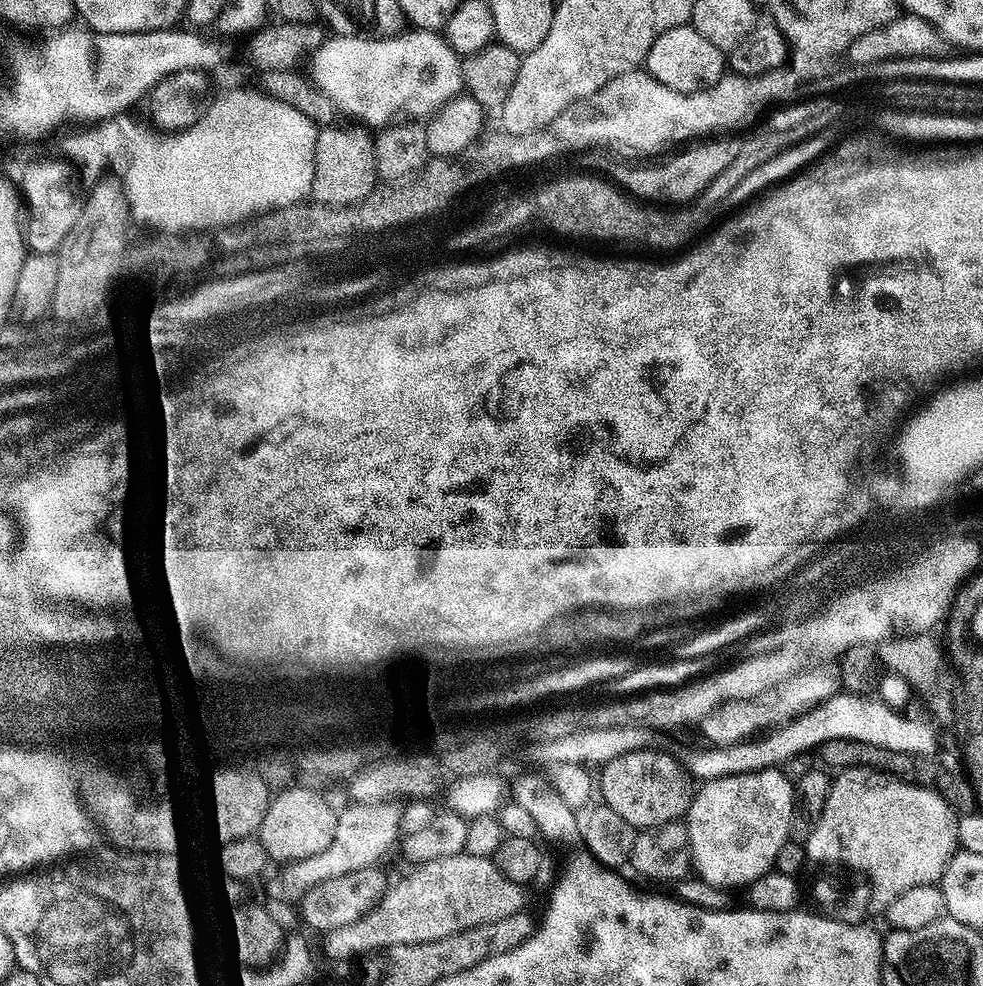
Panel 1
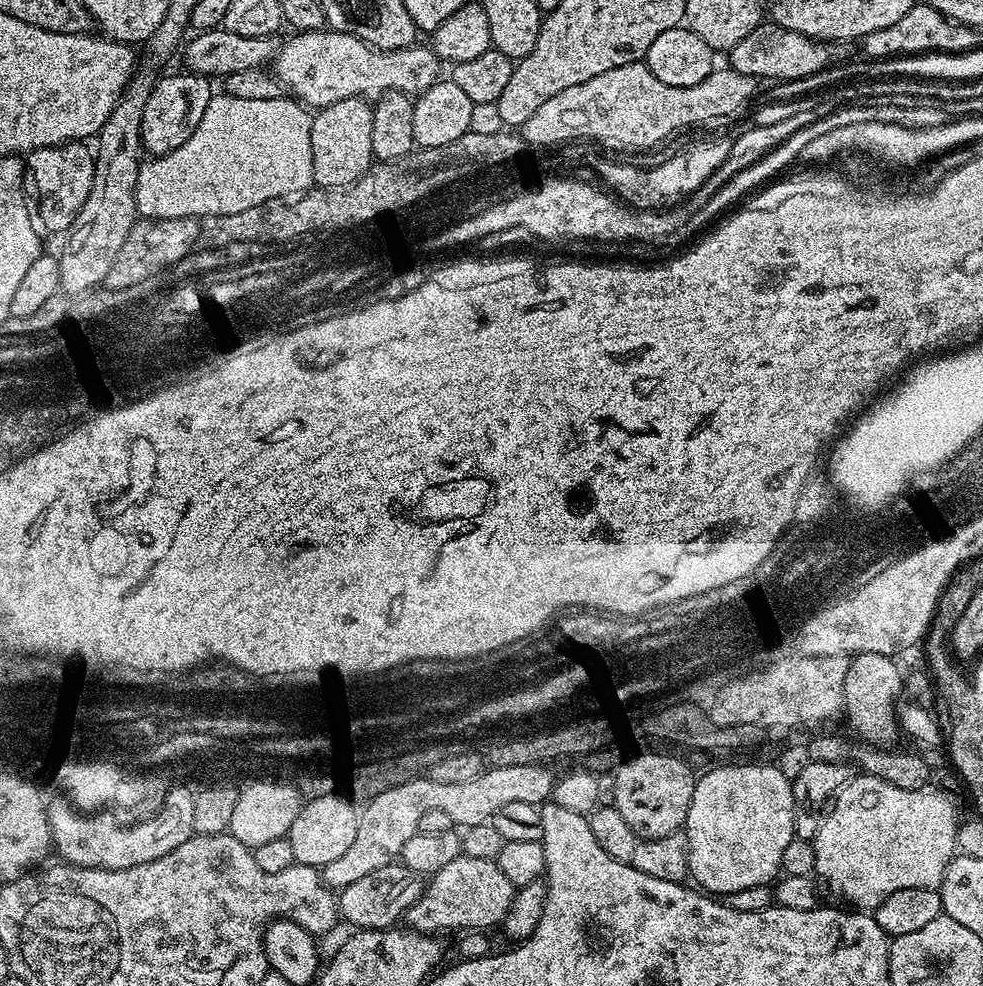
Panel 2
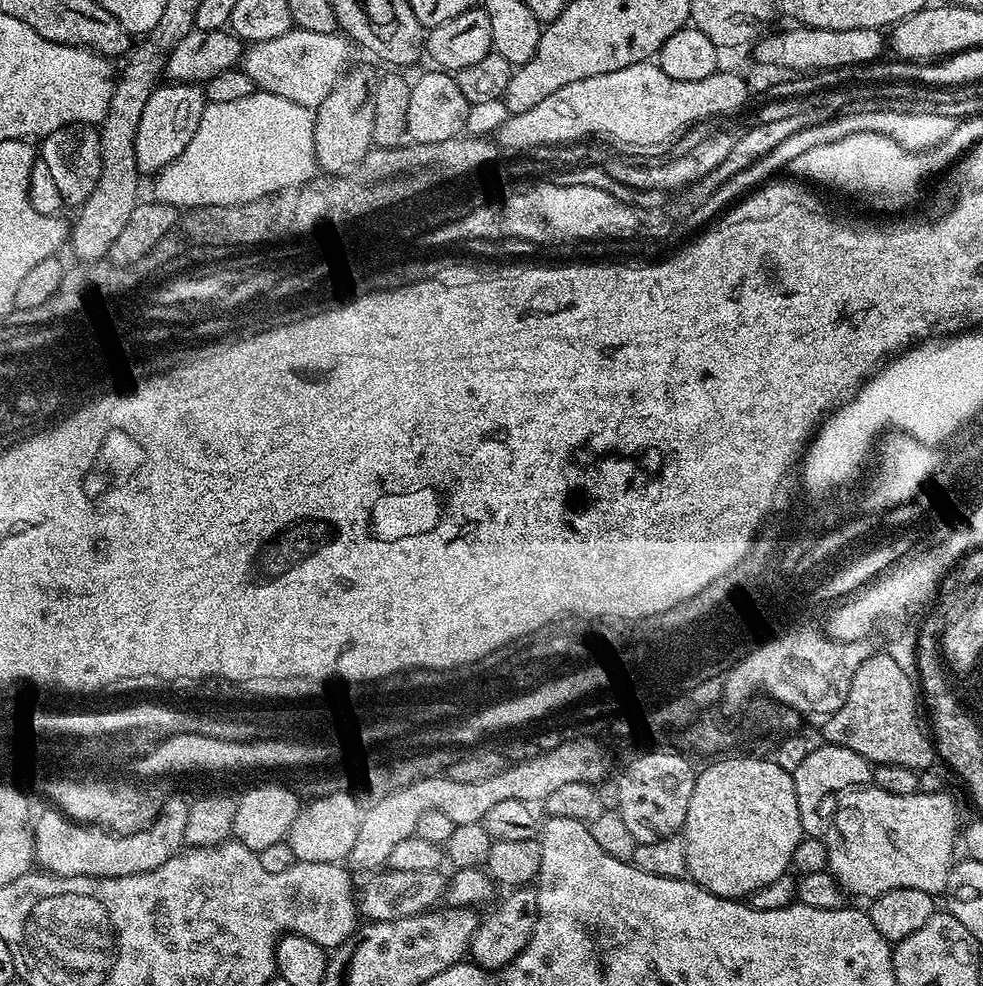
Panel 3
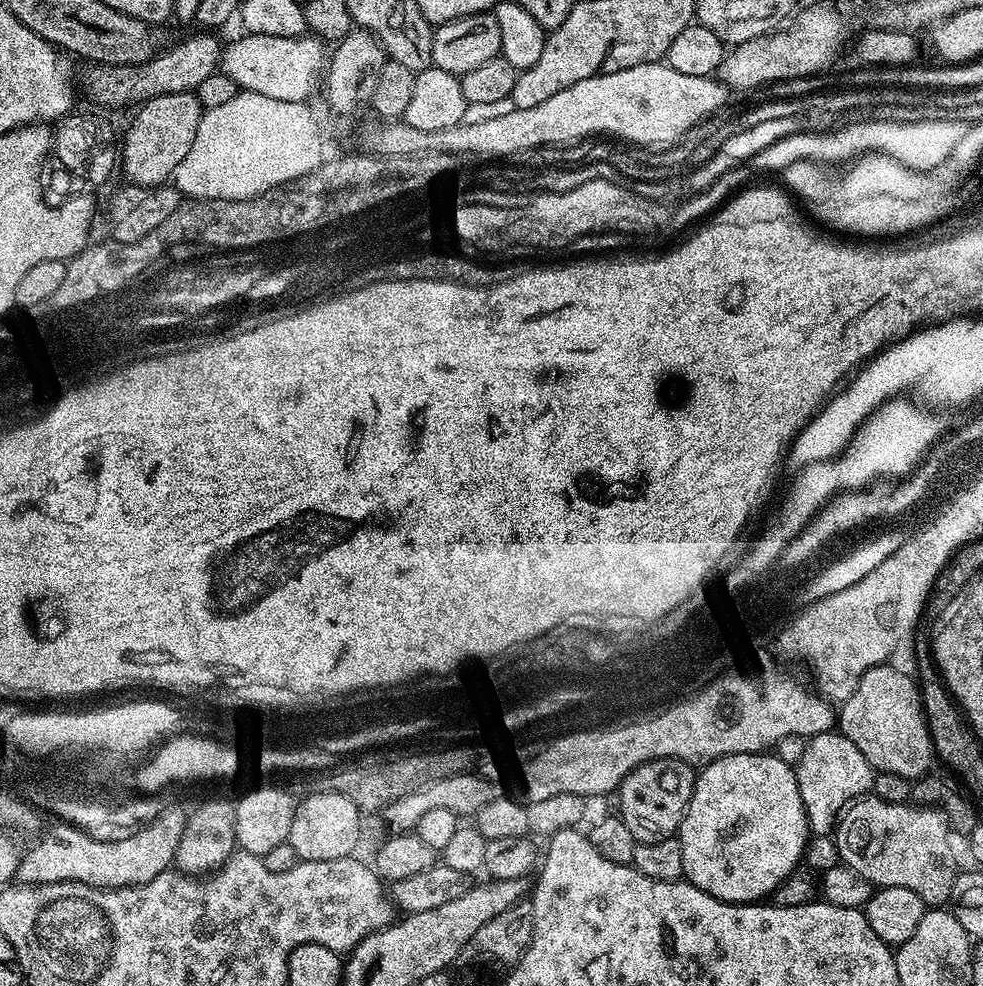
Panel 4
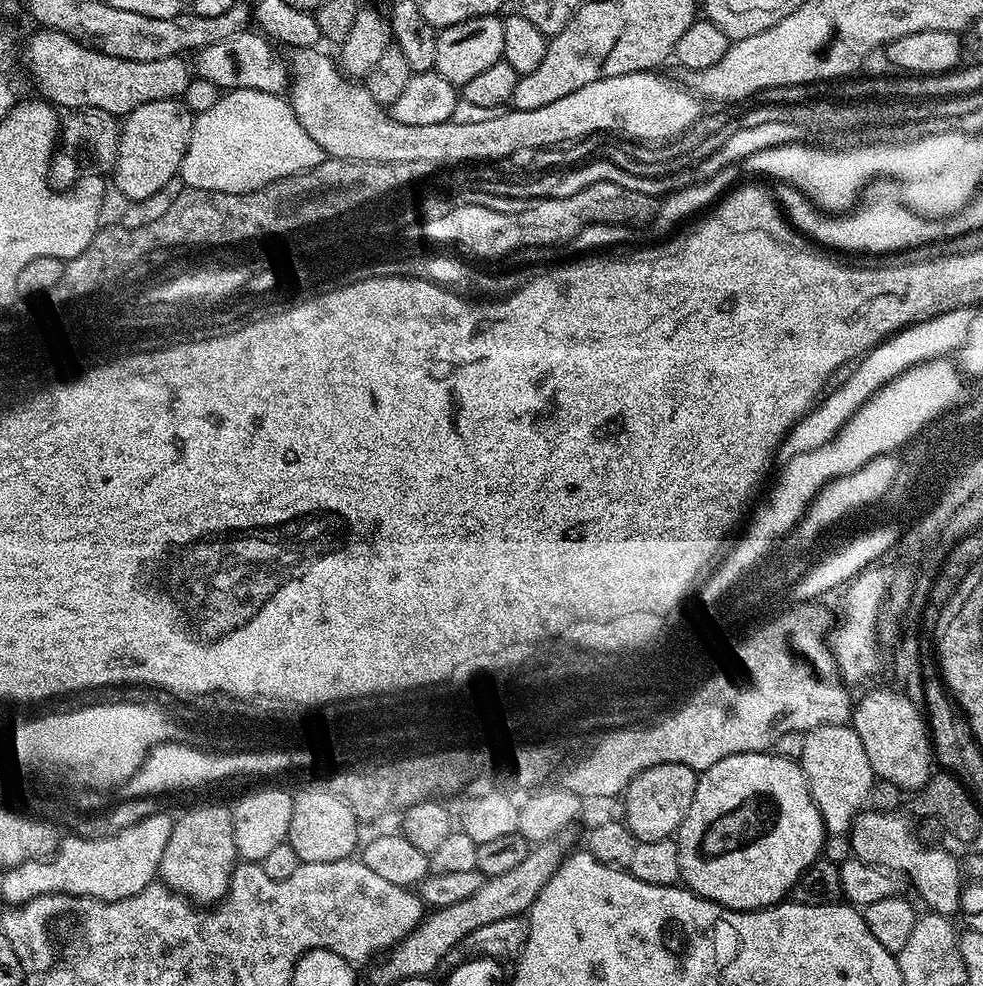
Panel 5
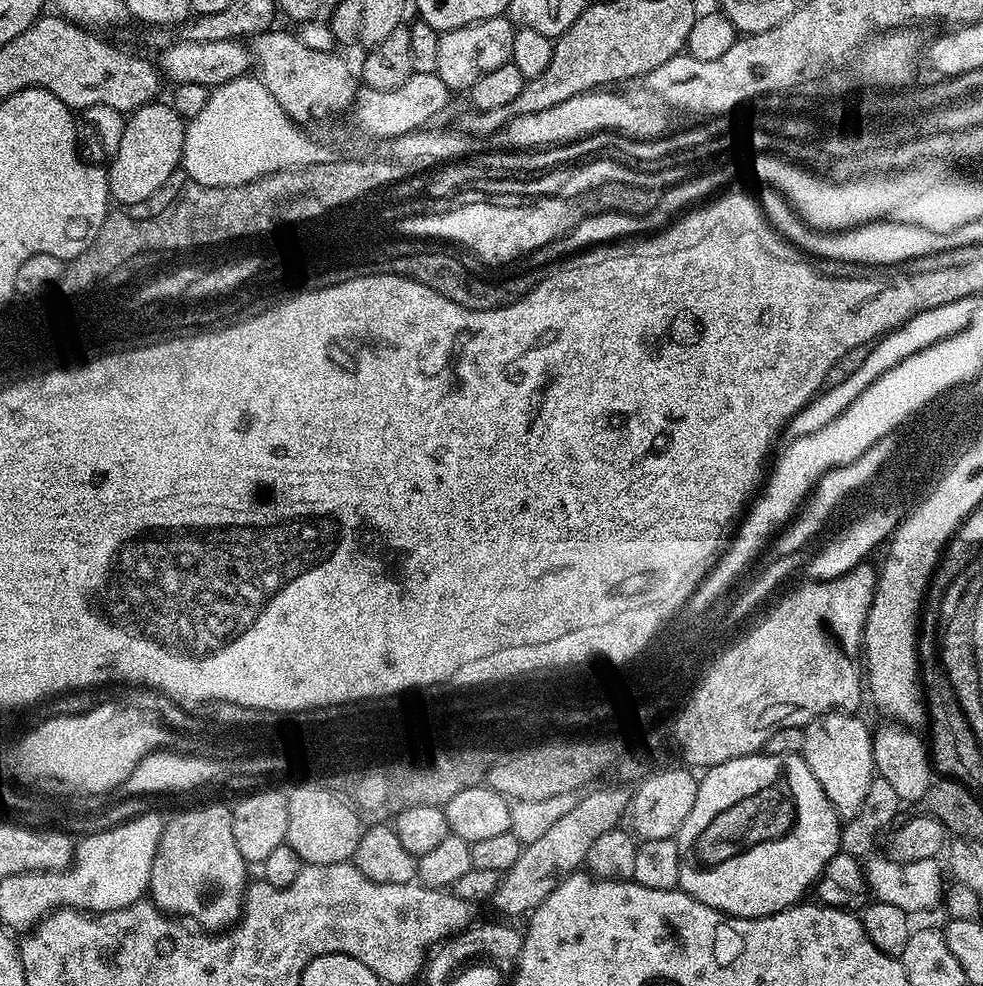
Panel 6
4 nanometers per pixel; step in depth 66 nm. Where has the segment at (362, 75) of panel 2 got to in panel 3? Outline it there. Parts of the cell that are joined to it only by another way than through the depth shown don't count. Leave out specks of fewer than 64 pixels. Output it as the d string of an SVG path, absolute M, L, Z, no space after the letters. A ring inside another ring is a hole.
M293 26L281 37L253 43L242 57L242 69L259 91L278 94L290 102L298 102L298 106L315 110L349 71L352 51L353 45L336 32L313 34L311 30Z

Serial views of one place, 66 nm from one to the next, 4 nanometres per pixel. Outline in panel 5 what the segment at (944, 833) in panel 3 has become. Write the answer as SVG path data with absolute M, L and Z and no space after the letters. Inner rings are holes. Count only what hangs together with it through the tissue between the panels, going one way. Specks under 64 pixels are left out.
M861 810L856 815L856 820L850 829L851 855L860 859L864 863L876 865L879 868L887 869L892 874L908 876L910 883L916 887L918 895L924 899L924 908L930 912L937 912L940 916L949 918L955 917L960 911L960 894L962 883L960 884L960 872L962 876L962 864L955 860L944 848L927 848L922 841L916 837L916 832L912 829L912 824L906 817L900 816L899 811L881 812L879 810Z

